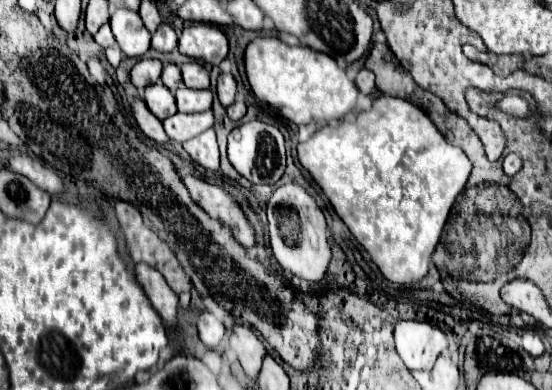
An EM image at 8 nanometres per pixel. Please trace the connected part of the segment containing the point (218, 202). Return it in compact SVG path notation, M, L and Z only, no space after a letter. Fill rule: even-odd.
M180 169L180 175L182 175L182 181L184 185L188 187L192 199L210 215L210 217L216 217L220 219L222 223L226 223L232 231L232 235L246 247L246 249L252 249L256 247L256 233L254 233L254 227L250 225L248 217L244 215L242 207L238 205L238 201L228 193L224 191L222 187L218 185L212 185L200 177L194 177L194 175L184 175L184 171Z

